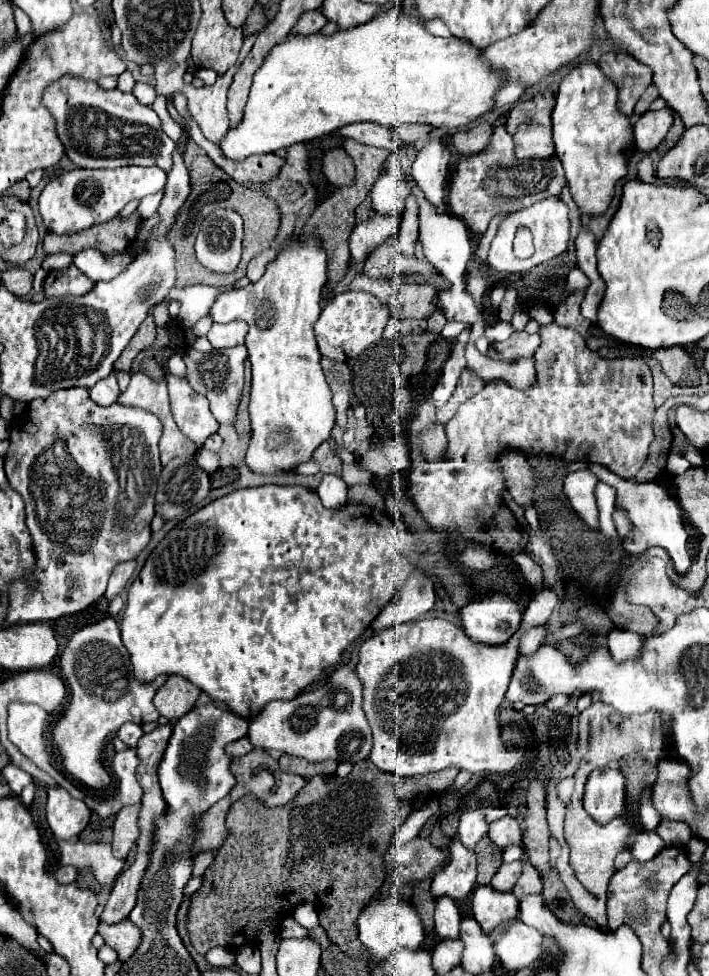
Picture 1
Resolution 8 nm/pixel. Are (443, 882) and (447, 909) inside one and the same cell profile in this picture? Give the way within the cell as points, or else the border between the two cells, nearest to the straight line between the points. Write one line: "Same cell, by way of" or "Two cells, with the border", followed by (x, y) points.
Two cells, with the border (436, 901), (442, 897), (449, 897), (451, 898), (451, 900), (454, 900), (457, 903)

